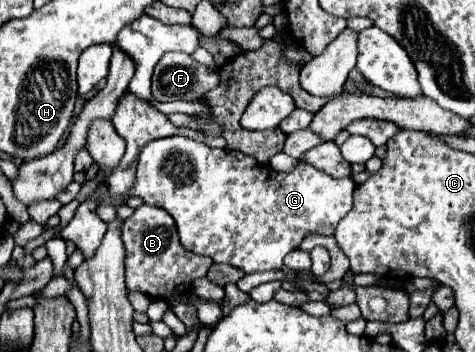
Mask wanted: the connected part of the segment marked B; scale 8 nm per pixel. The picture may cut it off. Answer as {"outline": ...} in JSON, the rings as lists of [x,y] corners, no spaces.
{"outline":[[[141,205],[125,219],[121,227],[121,239],[125,245],[125,283],[129,291],[145,293],[153,299],[165,299],[169,295],[189,295],[193,281],[205,277],[213,265],[211,257],[203,257],[183,249],[173,217],[159,207]]]}

